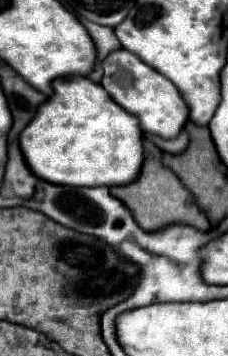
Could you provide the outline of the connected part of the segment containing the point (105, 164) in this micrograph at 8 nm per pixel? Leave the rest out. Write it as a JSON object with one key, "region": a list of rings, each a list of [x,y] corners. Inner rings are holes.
{"region":[[[59,77],[53,95],[19,133],[19,147],[33,173],[57,185],[127,185],[137,179],[143,161],[139,119],[121,109],[99,83],[87,77]]]}

